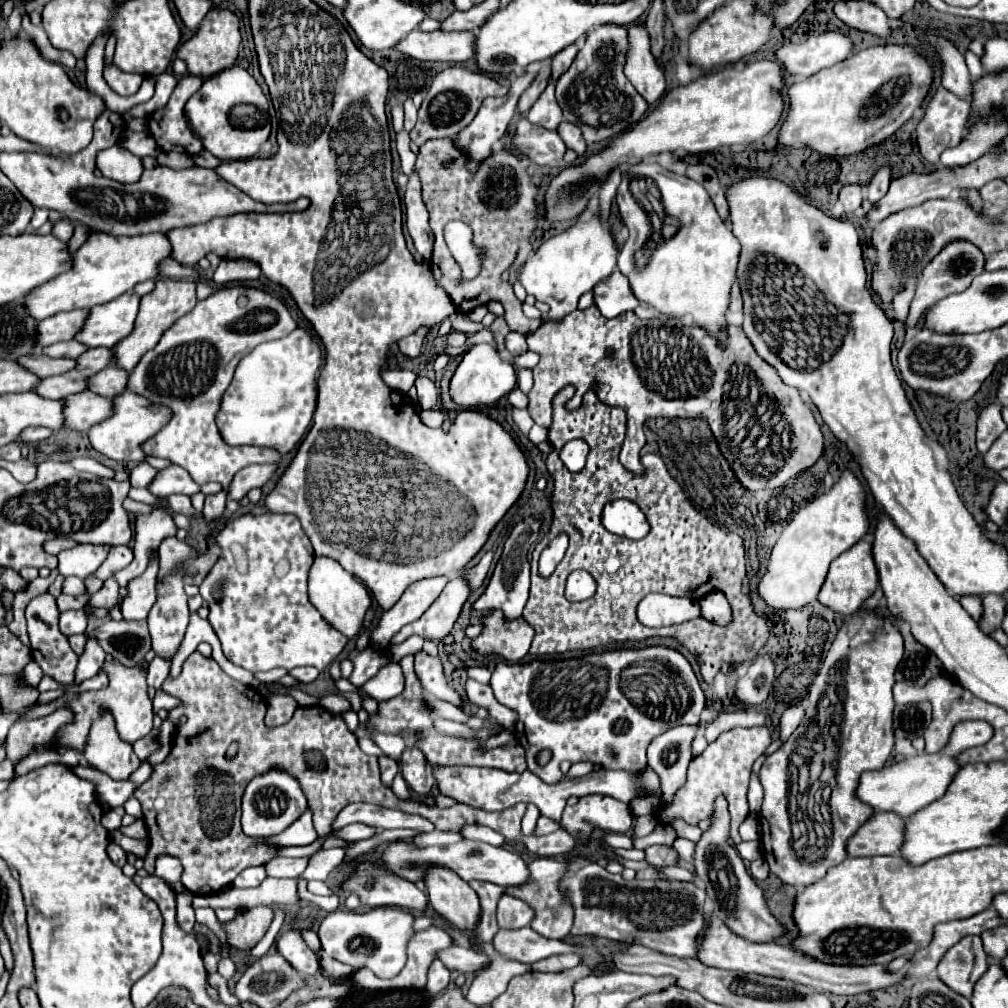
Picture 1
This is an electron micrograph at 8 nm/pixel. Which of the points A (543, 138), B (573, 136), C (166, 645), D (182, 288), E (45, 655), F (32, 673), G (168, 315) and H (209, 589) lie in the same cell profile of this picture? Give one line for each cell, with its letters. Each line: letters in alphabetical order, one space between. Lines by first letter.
A
B
C
D G
E
F
H

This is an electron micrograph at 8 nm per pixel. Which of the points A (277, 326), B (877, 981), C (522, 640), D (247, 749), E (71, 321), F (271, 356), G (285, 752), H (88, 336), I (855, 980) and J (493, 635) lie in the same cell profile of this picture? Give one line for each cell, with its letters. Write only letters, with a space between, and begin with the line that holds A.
A
B I
C J
D G
E
F
H

